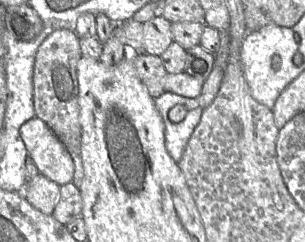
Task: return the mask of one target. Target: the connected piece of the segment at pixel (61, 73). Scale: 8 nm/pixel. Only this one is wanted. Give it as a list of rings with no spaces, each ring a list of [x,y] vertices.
[[[73,30],[53,31],[38,47],[33,69],[33,104],[35,117],[40,118],[58,137],[74,163],[72,182],[80,187],[84,177],[81,157],[82,128],[79,121],[79,85],[77,63],[82,57],[79,37]]]

